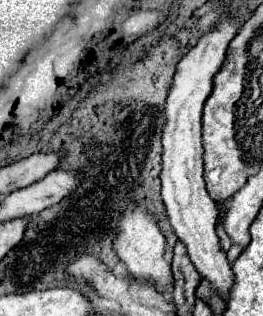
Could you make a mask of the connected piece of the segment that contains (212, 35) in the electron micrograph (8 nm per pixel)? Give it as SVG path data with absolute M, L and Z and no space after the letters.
M225 19L205 31L199 41L177 63L177 71L165 101L165 127L163 127L163 169L161 169L161 197L169 209L169 221L177 237L187 245L189 257L201 277L209 279L225 299L233 285L233 271L227 263L227 253L219 245L215 221L219 217L217 205L205 189L203 161L201 161L201 111L203 103L213 89L213 77L221 69L229 41L235 37L241 21Z

